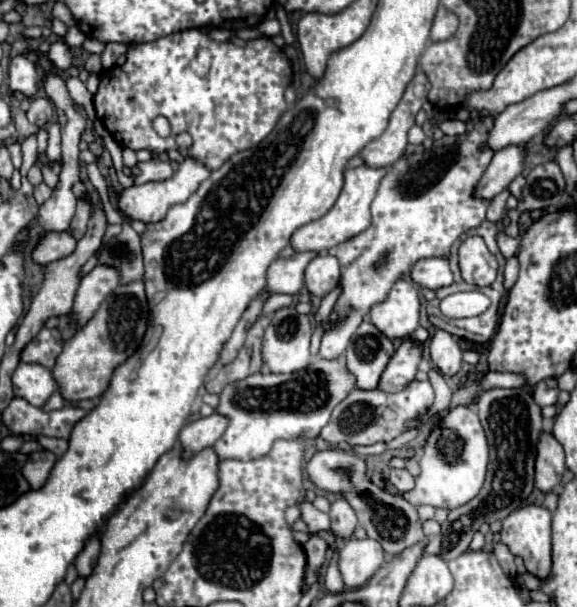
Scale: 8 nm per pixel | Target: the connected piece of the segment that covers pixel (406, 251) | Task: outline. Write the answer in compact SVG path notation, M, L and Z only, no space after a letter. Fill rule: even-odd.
M485 117L465 135L433 141L431 149L425 149L423 145L409 145L409 151L387 169L387 175L371 203L373 223L369 229L329 251L341 263L343 293L335 307L353 307L353 315L349 315L337 331L329 329L323 335L319 349L321 357L341 357L361 319L367 317L373 305L385 301L389 287L393 287L401 275L409 273L413 263L425 257L449 257L453 241L461 233L475 229L485 219L487 205L473 197L473 189L493 157L493 151L485 147L491 127L493 117ZM383 255L387 257L385 265L375 267L377 259Z

